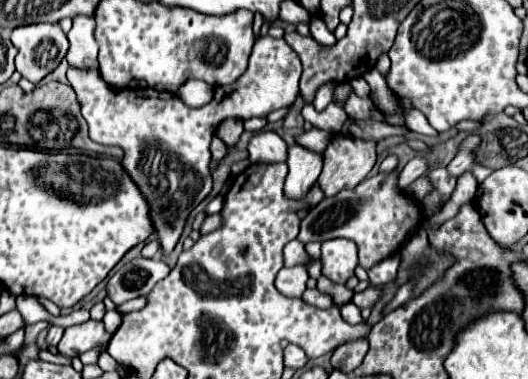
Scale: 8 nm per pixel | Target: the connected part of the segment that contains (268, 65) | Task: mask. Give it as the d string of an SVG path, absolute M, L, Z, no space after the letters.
M263 36L255 42L251 58L249 58L249 68L231 86L217 86L213 100L205 104L203 108L189 108L179 100L179 96L171 92L159 92L155 88L111 90L105 84L105 80L101 80L97 70L87 70L87 72L79 72L77 68L67 70L67 80L71 82L77 94L77 102L81 104L81 114L89 124L89 138L103 146L123 148L125 156L121 164L149 204L149 216L153 222L153 230L159 238L161 254L173 252L175 244L179 242L183 234L183 228L191 210L199 206L205 200L205 196L213 190L213 178L211 178L211 168L209 168L211 164L209 148L217 126L225 118L239 118L239 120L253 118L253 116L265 118L273 110L291 106L299 94L299 78L301 78L299 56L293 52L293 48L289 48L289 44L285 44L283 38L277 40L271 36Z

